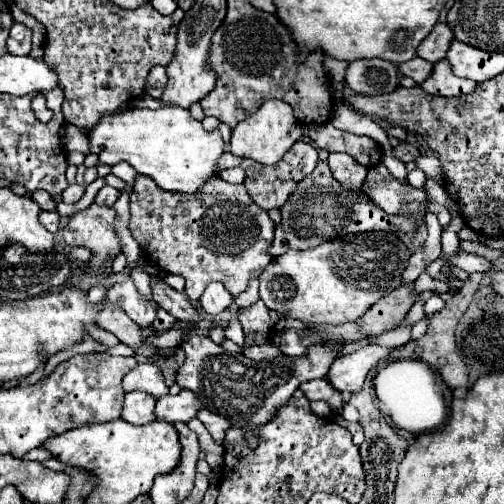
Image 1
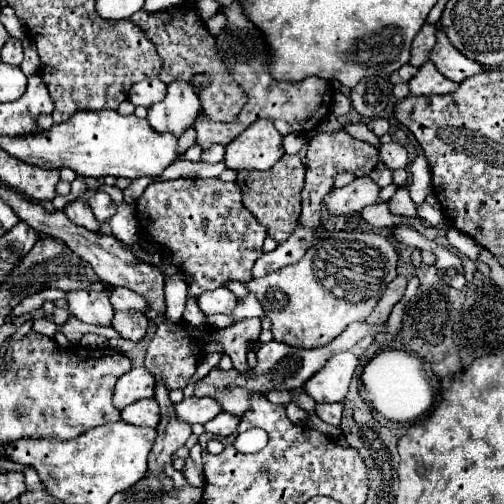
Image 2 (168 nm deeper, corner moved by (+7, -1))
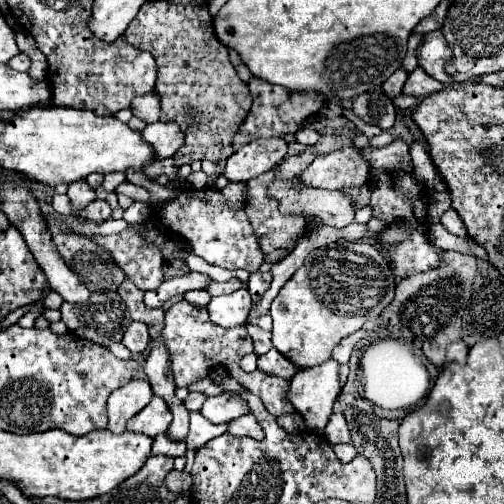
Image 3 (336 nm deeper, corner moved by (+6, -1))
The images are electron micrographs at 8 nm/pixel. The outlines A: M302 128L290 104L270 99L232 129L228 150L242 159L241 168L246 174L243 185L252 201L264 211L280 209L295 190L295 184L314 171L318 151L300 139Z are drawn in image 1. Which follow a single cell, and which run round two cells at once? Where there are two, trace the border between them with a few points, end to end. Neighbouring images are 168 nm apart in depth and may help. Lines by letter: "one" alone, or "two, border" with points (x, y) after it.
A: two, border (299, 139), (275, 163), (264, 164), (249, 157), (242, 159)

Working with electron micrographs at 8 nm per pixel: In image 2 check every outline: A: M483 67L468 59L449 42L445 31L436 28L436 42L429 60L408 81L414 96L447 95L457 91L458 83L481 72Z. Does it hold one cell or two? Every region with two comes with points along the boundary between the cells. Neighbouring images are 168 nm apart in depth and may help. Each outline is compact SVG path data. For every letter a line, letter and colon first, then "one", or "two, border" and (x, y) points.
A: two, border (430, 59), (432, 64), (446, 78), (457, 83)

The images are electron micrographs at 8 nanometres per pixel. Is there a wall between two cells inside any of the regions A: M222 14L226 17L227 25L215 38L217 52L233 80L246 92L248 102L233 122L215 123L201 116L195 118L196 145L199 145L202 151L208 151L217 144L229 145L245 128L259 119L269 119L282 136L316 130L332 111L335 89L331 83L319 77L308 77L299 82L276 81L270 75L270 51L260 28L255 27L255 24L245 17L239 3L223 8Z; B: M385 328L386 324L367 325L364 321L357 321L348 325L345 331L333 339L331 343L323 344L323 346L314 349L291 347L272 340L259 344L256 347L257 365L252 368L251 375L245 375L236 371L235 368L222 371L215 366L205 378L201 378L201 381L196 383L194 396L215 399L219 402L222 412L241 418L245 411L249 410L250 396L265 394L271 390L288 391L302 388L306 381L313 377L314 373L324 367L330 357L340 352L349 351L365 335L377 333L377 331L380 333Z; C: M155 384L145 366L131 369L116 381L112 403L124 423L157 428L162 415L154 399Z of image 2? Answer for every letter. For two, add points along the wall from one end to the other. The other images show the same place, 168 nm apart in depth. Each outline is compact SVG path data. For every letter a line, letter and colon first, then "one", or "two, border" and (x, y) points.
A: one
B: one
C: two, border (153, 398), (140, 398), (120, 411)

